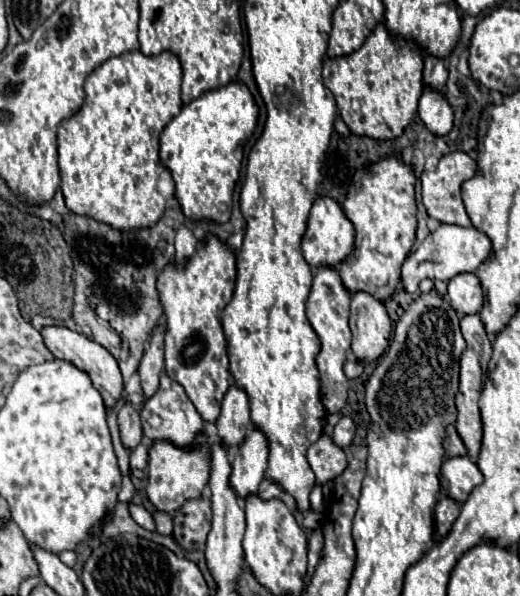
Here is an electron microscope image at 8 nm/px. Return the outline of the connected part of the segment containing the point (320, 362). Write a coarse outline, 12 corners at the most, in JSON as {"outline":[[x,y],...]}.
{"outline":[[334,267],[314,275],[306,315],[322,343],[322,403],[338,413],[348,395],[350,293]]}

